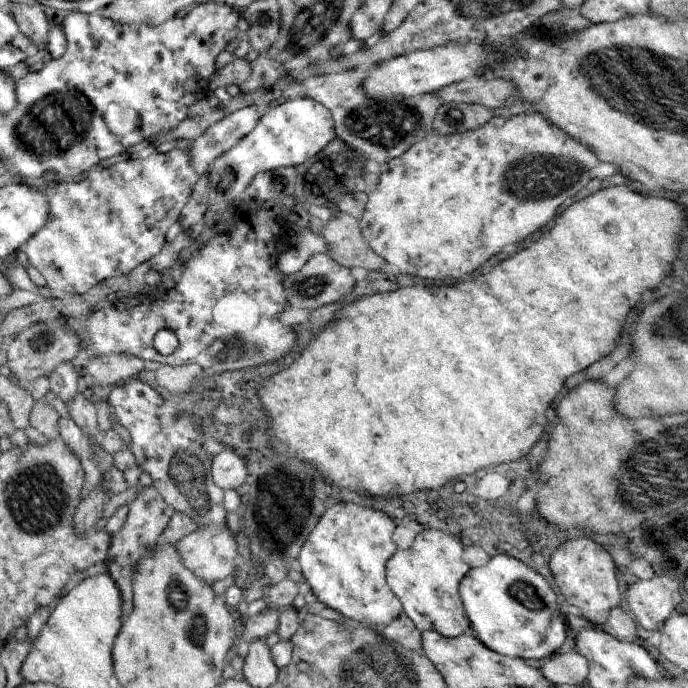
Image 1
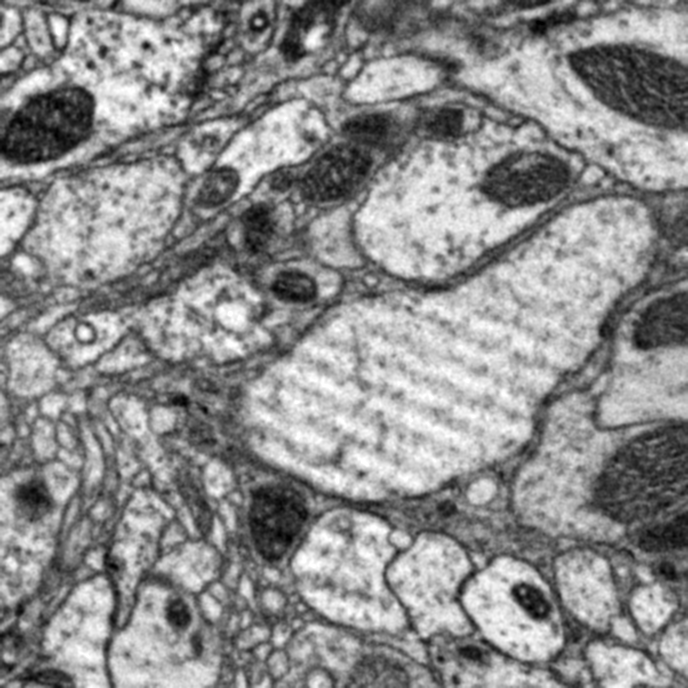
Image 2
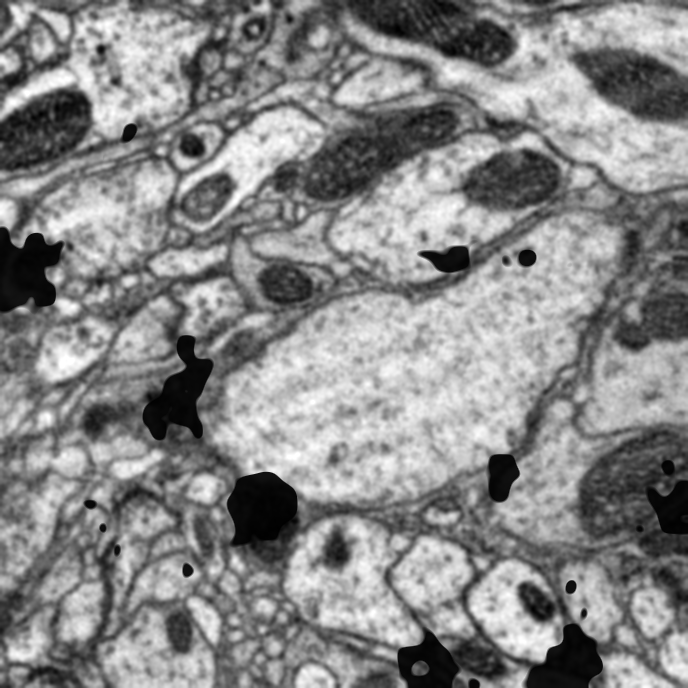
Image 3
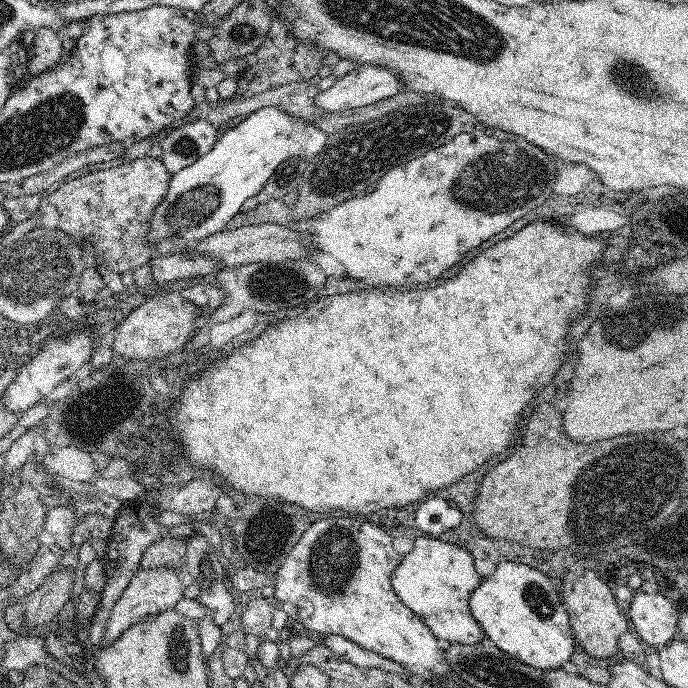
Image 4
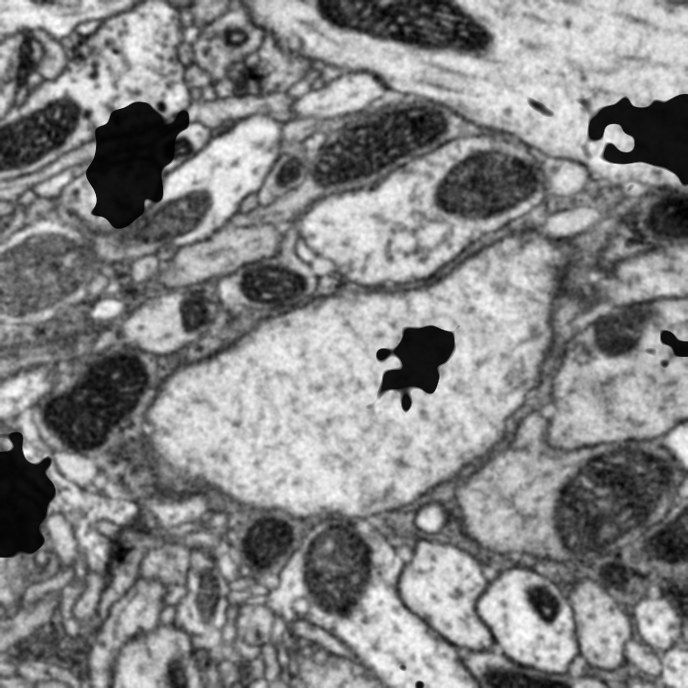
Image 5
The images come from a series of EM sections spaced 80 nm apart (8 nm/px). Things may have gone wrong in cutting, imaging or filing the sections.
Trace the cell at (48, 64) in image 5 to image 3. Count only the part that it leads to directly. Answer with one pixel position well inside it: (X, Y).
(43, 43)

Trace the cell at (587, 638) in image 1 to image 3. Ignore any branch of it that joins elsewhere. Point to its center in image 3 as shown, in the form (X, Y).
(624, 674)

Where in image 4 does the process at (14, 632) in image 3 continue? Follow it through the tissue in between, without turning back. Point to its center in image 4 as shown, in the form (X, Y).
(21, 655)

